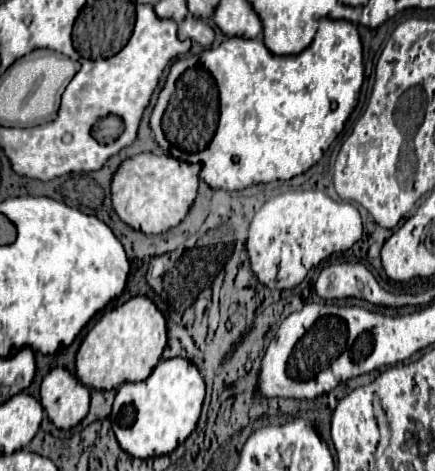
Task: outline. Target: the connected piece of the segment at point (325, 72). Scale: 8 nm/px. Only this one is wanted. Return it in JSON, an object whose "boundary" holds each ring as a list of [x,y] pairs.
{"boundary":[[[322,20],[314,42],[294,56],[274,56],[260,38],[228,38],[218,48],[204,50],[200,62],[214,76],[218,88],[220,112],[216,130],[208,142],[208,126],[178,128],[178,112],[172,112],[170,124],[164,124],[164,134],[174,148],[190,156],[186,162],[198,162],[202,166],[200,178],[210,188],[222,190],[242,190],[260,182],[290,180],[314,166],[342,132],[358,102],[364,80],[360,34],[356,24],[346,20]]]}

